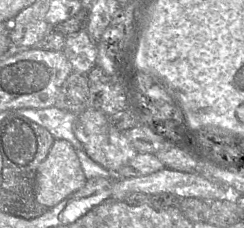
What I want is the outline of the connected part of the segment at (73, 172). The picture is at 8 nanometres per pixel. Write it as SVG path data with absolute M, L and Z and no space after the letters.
M55 139L36 172L36 199L52 208L81 189L86 181L76 149L67 140Z

